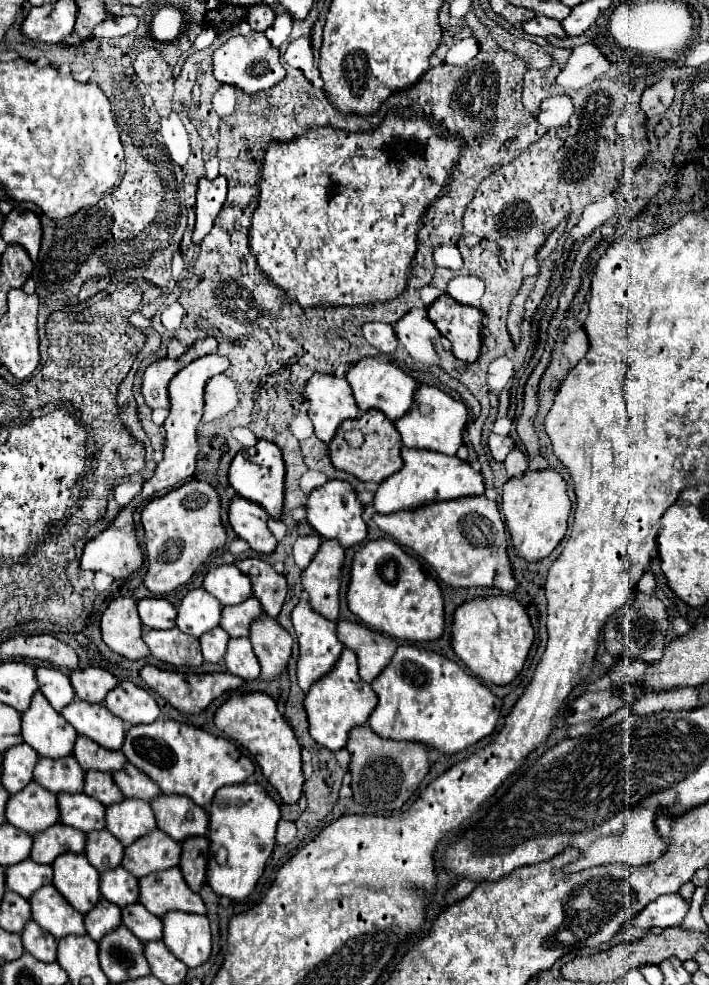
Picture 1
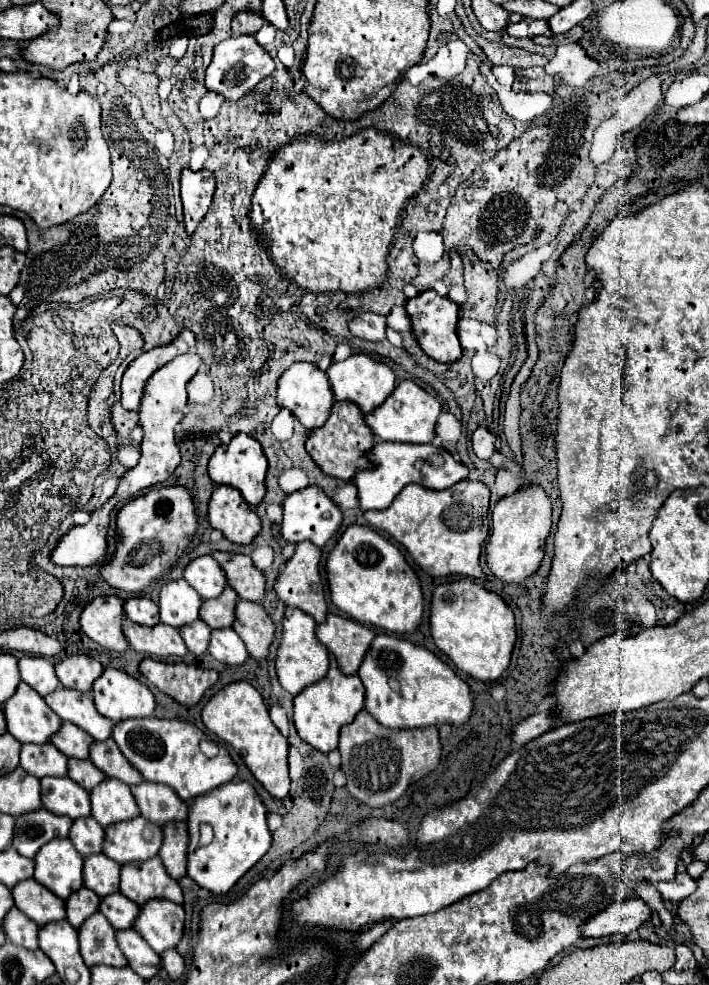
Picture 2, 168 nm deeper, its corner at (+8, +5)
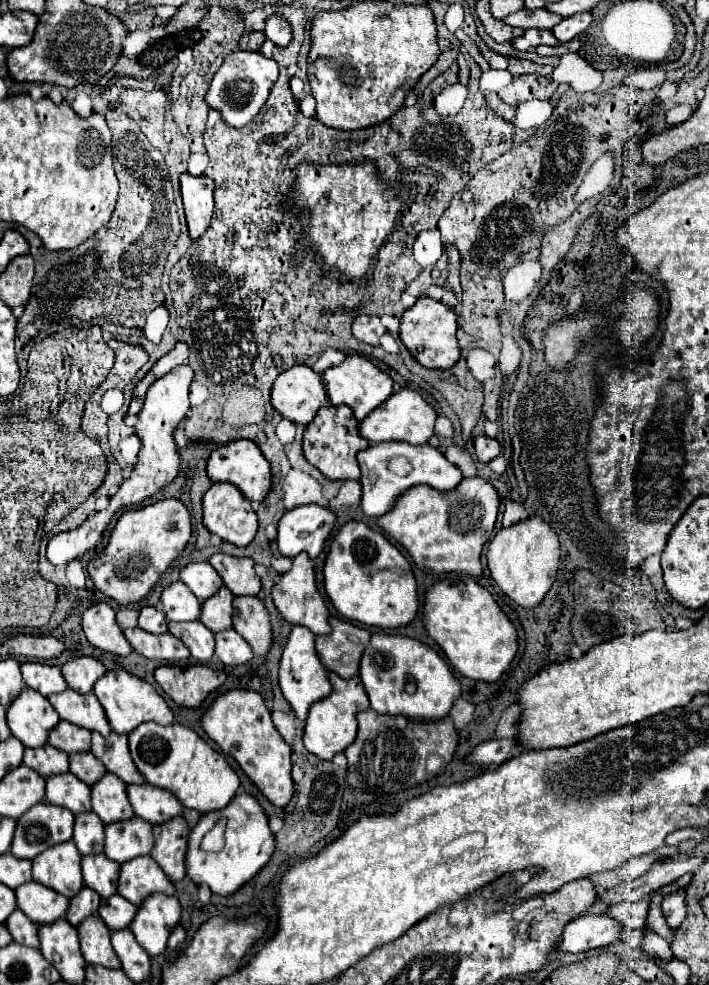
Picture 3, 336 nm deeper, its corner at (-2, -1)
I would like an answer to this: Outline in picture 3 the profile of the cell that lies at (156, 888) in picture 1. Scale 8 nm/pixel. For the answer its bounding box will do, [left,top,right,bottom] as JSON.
[117,856,173,904]

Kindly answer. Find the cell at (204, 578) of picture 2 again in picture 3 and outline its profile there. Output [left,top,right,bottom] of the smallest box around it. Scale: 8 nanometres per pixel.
[179,562,221,600]

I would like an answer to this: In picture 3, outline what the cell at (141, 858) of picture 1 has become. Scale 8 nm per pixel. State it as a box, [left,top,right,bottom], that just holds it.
[103,816,153,862]

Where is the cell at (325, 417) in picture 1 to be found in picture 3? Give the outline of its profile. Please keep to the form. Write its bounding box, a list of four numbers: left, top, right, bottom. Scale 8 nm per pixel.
[271,366,327,424]

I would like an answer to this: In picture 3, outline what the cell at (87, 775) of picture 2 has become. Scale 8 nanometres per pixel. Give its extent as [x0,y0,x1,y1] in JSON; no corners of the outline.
[69,752,107,786]

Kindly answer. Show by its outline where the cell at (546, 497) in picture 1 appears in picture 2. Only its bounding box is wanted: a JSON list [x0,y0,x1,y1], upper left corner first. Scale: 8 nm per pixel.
[487,484,551,584]

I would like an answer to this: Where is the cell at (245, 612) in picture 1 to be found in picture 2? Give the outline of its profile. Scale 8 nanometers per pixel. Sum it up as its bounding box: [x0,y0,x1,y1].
[199,586,239,630]

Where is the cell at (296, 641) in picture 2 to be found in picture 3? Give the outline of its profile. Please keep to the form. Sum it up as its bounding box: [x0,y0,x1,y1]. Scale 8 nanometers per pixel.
[279,626,331,722]

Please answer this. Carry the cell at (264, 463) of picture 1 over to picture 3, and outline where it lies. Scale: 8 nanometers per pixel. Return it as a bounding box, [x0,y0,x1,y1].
[207,440,271,502]

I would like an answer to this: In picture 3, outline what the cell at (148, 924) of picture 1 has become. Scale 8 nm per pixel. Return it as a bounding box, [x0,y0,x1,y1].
[97,894,137,930]

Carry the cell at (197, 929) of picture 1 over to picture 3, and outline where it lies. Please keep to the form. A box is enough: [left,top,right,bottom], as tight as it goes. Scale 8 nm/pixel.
[129,892,181,956]

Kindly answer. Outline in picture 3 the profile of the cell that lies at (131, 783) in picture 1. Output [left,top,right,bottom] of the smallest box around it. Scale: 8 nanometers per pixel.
[91,732,143,784]

